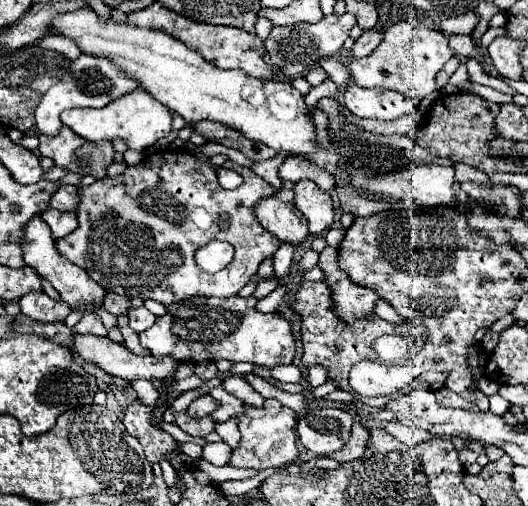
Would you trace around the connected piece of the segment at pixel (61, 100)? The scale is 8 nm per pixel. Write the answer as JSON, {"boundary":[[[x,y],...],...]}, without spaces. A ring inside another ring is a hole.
{"boundary":[[[81,55],[77,61],[73,61],[71,69],[63,75],[61,83],[53,85],[41,99],[37,111],[35,111],[35,119],[37,119],[37,131],[41,135],[49,137],[56,136],[61,129],[62,122],[59,115],[65,109],[71,107],[105,107],[111,101],[135,91],[135,89],[143,89],[139,85],[139,81],[131,81],[131,77],[127,77],[117,65],[111,65],[111,61],[107,61],[105,57],[91,57],[91,55]]]}

